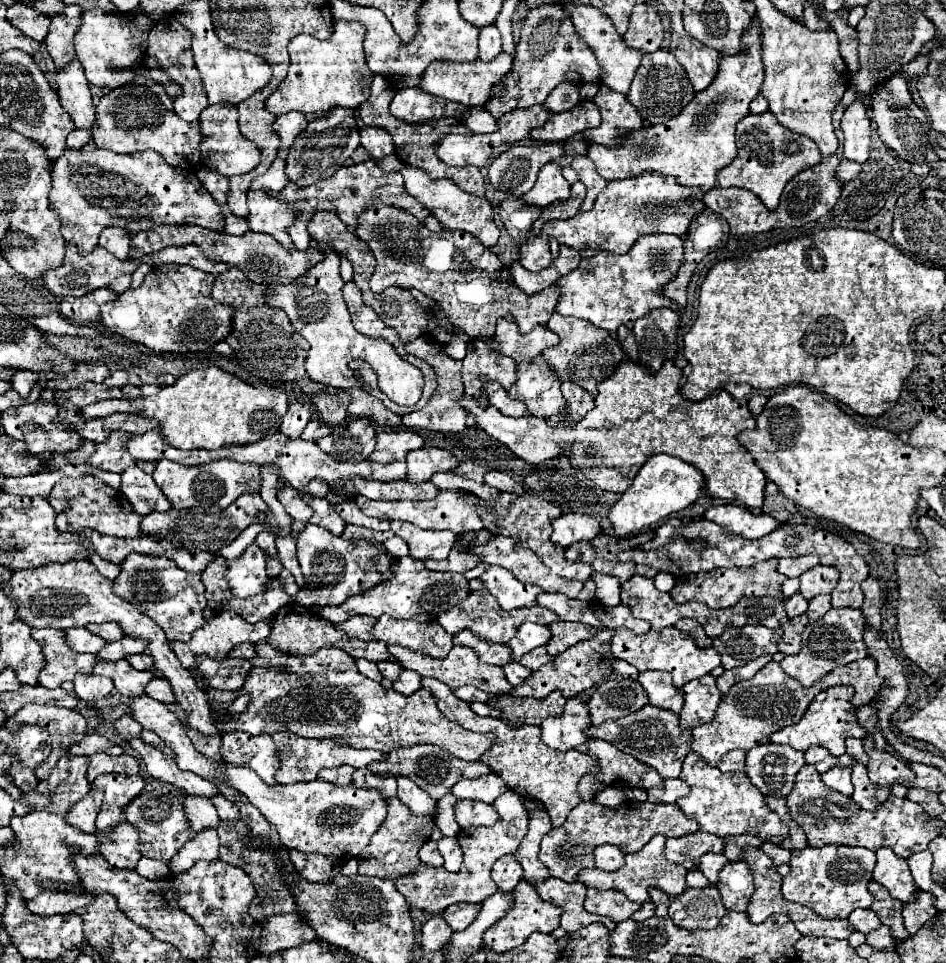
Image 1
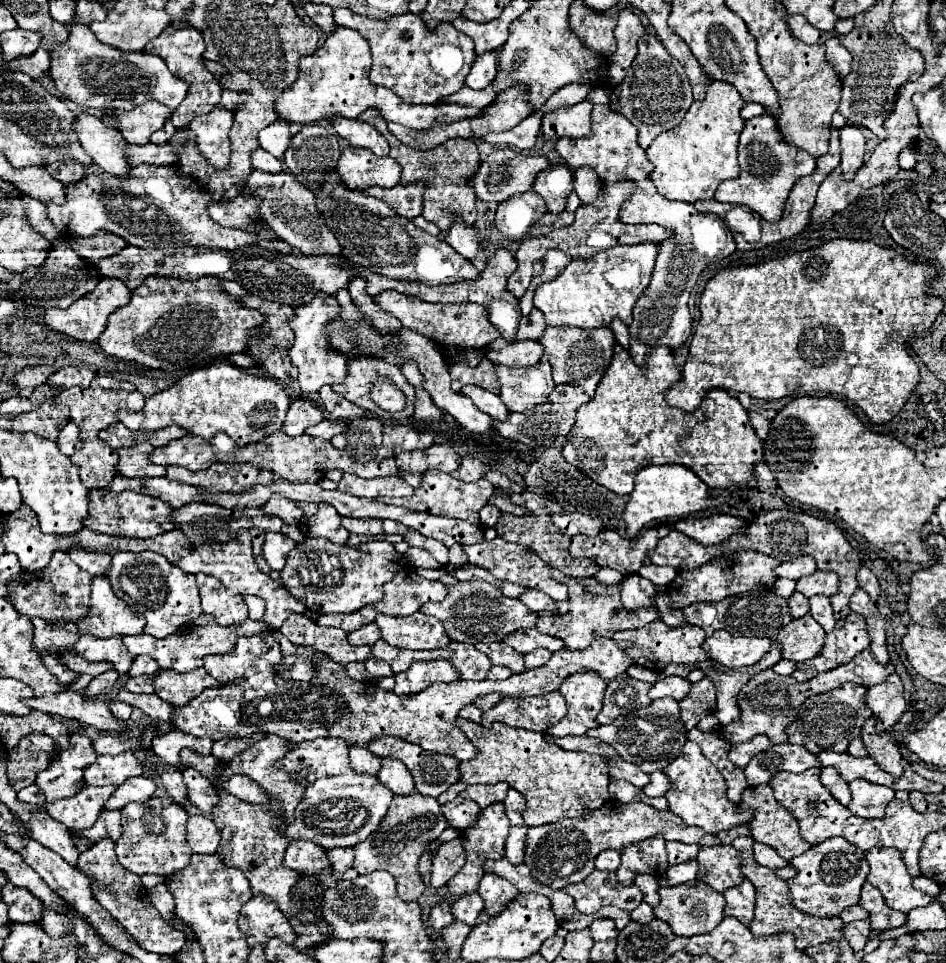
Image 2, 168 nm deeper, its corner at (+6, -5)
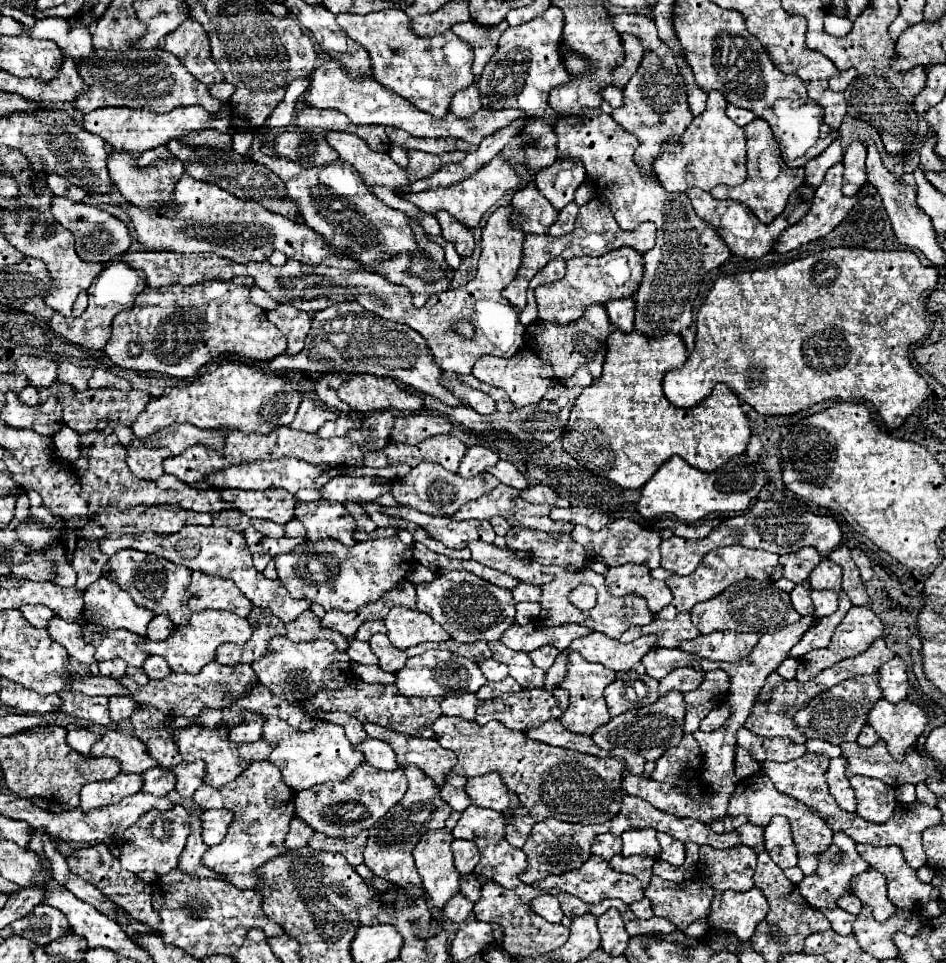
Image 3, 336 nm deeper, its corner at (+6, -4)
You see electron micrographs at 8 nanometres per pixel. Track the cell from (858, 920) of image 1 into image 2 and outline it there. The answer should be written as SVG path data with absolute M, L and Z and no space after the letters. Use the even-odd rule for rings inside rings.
M853 906L853 908L847 908L845 912L841 912L841 920L845 924L855 922L855 920L865 920L867 916L869 916L869 912L865 912L861 906Z

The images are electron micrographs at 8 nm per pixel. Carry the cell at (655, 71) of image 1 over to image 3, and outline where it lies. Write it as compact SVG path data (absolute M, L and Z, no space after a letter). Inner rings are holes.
M615 15L613 27L619 33L633 33L641 45L645 47L645 57L641 61L641 67L637 69L635 77L629 85L625 85L625 105L613 111L613 119L629 133L633 133L639 141L639 147L635 149L635 163L641 167L641 175L655 177L653 161L661 155L663 143L669 143L671 139L679 141L689 123L693 121L693 115L689 115L689 107L685 103L685 83L681 79L681 73L675 65L675 57L669 51L665 43L657 37L655 23L645 15Z

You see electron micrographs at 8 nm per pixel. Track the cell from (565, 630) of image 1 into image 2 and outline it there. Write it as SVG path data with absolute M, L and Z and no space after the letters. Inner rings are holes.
M557 570L551 572L553 578L565 582L565 586L569 588L569 612L565 616L541 616L537 620L537 630L555 638L561 638L565 642L567 650L583 650L591 644L591 640L599 638L599 636L607 636L611 638L613 632L617 630L633 630L633 628L643 628L645 624L653 622L657 618L655 610L645 610L645 612L637 612L637 616L625 612L621 608L621 600L617 596L617 586L601 586L595 578L571 578L565 576Z

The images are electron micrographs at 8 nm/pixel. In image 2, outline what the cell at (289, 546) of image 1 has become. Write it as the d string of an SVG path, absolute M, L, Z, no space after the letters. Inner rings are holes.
M269 532L265 536L267 538L263 544L263 556L265 556L267 564L271 566L271 570L281 572L287 562L287 554L297 546L297 542L287 538L285 534L277 534L277 532Z

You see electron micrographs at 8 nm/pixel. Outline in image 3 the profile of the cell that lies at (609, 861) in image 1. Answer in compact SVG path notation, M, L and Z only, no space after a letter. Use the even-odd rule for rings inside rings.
M611 833L597 835L595 841L593 841L593 847L591 847L591 853L609 861L613 855L621 853L621 837L611 835Z

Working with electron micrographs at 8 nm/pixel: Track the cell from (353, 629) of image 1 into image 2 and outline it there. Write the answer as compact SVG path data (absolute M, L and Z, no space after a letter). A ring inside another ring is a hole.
M371 622L371 624L365 624L363 628L351 632L349 634L349 644L357 644L357 646L359 644L369 644L369 646L373 646L379 638L381 638L381 634L377 632L377 624Z

